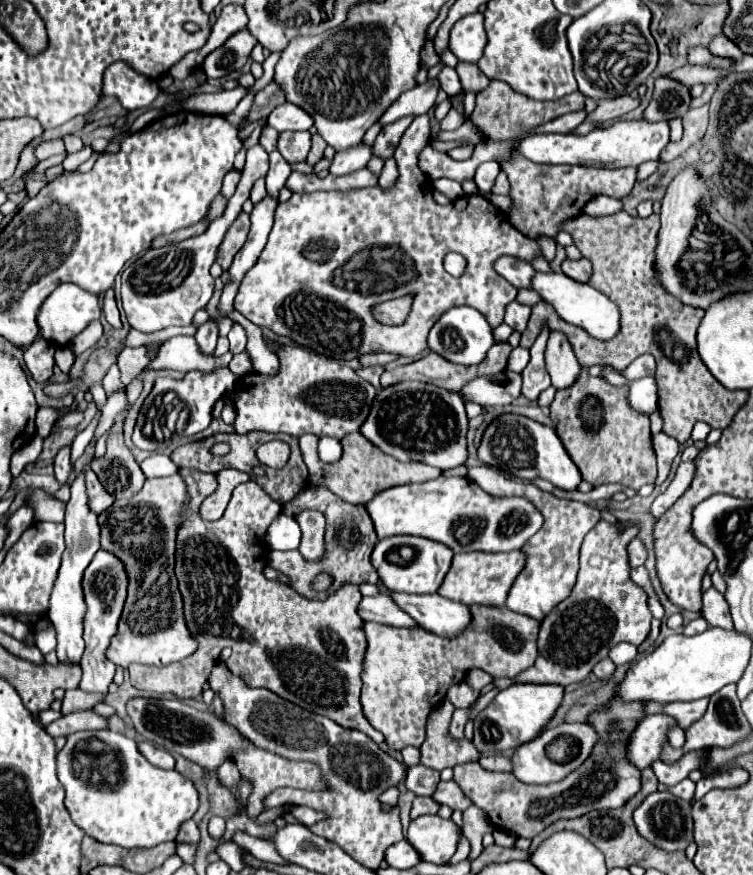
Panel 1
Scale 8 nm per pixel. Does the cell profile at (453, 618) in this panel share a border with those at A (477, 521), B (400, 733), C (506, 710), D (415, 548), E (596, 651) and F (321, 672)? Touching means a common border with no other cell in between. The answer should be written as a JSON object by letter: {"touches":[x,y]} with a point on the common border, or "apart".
{"A":"apart","B":{"touches":[449,638]},"C":"apart","D":{"touches":[413,593]},"E":"apart","F":"apart"}

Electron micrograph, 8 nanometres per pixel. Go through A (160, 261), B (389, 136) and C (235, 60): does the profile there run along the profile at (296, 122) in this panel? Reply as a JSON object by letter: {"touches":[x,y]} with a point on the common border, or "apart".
{"A":"apart","B":"apart","C":"apart"}

